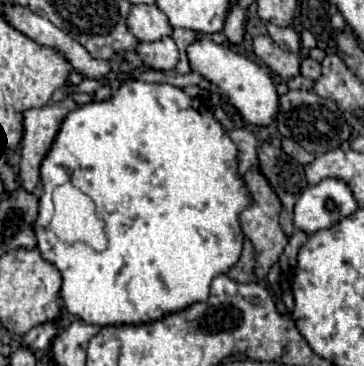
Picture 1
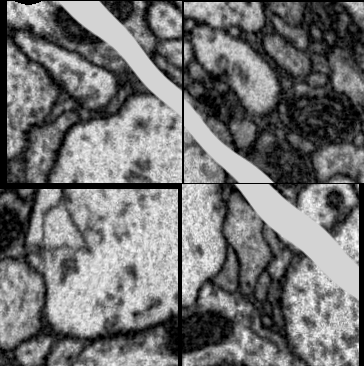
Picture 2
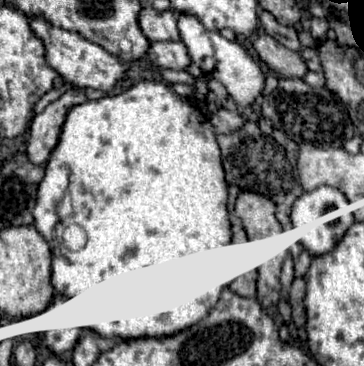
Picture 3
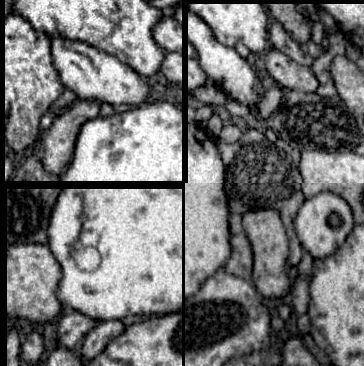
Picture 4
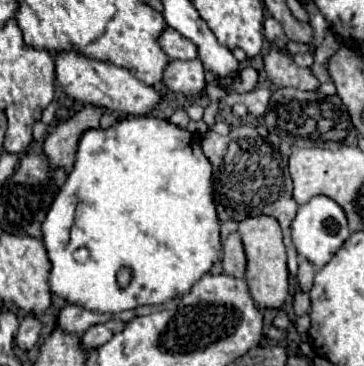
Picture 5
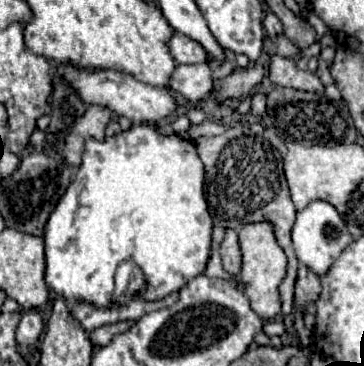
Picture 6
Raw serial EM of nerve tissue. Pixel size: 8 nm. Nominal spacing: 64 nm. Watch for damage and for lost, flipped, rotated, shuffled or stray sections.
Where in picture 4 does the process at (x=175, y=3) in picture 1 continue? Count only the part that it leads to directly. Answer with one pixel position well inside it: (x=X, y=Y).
(x=235, y=17)

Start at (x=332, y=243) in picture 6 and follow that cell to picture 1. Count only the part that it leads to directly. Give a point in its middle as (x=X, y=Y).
(x=323, y=206)

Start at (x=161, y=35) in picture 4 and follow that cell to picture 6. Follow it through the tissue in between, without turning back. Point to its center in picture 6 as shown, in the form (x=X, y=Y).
(x=185, y=51)

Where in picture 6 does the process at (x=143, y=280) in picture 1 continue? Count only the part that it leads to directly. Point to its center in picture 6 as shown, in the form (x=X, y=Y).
(x=139, y=197)

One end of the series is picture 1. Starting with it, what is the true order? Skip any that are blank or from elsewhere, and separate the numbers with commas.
1, 2, 3, 4, 5, 6

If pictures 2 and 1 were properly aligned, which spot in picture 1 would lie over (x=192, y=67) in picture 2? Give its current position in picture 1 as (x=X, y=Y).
(x=184, y=73)

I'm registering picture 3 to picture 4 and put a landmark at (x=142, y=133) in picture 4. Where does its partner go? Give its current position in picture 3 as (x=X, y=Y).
(x=132, y=120)

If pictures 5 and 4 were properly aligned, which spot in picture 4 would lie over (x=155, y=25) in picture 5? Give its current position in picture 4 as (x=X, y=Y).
(x=159, y=22)

